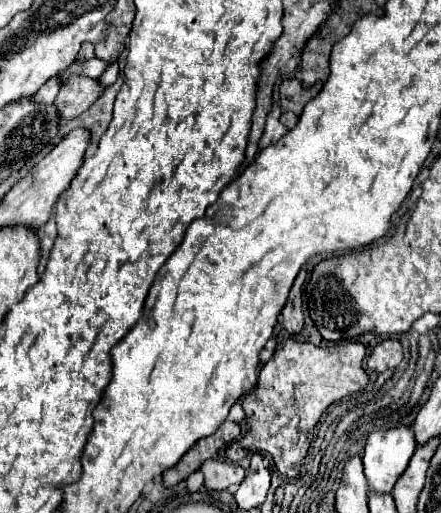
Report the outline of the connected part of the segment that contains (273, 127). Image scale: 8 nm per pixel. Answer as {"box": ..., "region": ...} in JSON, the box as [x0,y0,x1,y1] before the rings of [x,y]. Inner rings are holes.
{"box":[259,116,289,148],"region":[[[269,116],[267,118],[267,126],[265,126],[265,132],[263,132],[263,138],[261,138],[261,142],[259,142],[259,148],[267,148],[267,146],[271,146],[271,144],[275,144],[283,134],[287,134],[289,130],[277,120],[277,118],[273,118],[273,116]]]}

